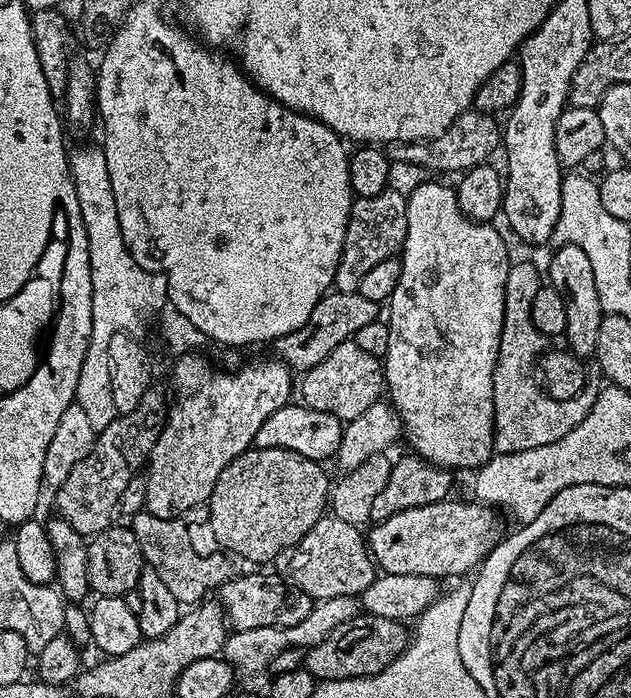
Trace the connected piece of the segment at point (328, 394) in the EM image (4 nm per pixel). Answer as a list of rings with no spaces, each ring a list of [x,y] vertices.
[[[351,342],[335,348],[318,366],[303,373],[298,380],[298,400],[305,408],[334,414],[342,422],[366,414],[385,395],[384,366],[381,357],[365,354]]]

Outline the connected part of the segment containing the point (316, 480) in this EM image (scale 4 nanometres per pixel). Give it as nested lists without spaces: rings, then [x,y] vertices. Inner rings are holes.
[[[281,448],[246,449],[222,474],[214,486],[211,498],[206,501],[208,509],[207,527],[225,552],[249,560],[252,564],[275,561],[282,553],[295,548],[296,543],[326,515],[330,504],[330,479],[324,473],[323,463],[306,458],[294,450]]]

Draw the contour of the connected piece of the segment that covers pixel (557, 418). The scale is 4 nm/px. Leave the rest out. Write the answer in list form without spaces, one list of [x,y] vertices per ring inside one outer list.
[[[515,261],[509,267],[503,292],[502,334],[499,335],[498,358],[491,378],[495,412],[493,449],[498,454],[520,453],[556,442],[582,422],[597,400],[597,385],[585,386],[574,399],[558,400],[545,392],[534,377],[533,366],[548,346],[547,337],[537,330],[530,316],[534,297],[543,286],[541,269],[539,272],[534,263]]]

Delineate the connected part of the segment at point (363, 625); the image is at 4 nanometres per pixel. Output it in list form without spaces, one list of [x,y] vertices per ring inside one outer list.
[[[358,614],[352,619],[351,624],[343,624],[330,630],[330,634],[326,634],[326,638],[318,642],[318,646],[307,649],[302,667],[317,682],[353,680],[363,676],[373,676],[386,670],[386,666],[394,663],[408,647],[410,632],[409,629],[407,632],[404,628],[406,628],[405,625],[399,620]]]

